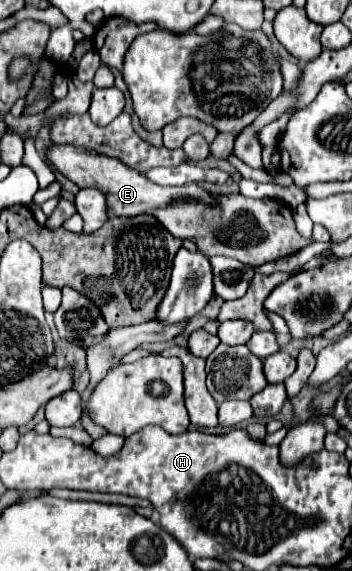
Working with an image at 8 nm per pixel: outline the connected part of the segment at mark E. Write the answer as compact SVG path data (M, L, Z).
M52 146L48 150L48 158L50 162L72 182L76 182L80 188L96 188L106 196L106 206L108 206L108 218L114 216L138 216L138 214L146 214L152 212L154 208L166 206L168 202L174 202L176 198L196 198L196 200L204 200L204 202L214 202L210 192L204 188L198 188L196 184L190 186L182 186L182 188L164 188L158 186L154 182L148 182L142 174L136 174L136 170L132 170L130 166L126 166L122 160L118 158L110 158L80 146Z

